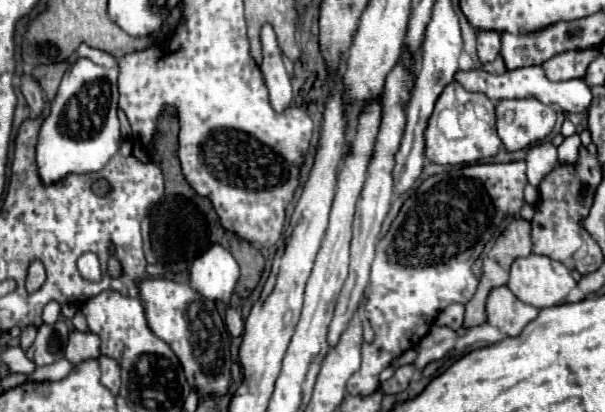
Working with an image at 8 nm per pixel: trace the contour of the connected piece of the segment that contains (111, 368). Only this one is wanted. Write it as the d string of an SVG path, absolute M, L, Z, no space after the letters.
M101 354L97 358L97 362L99 362L99 368L101 368L101 384L107 386L113 394L119 394L121 378L119 378L119 364L117 364L117 360Z

